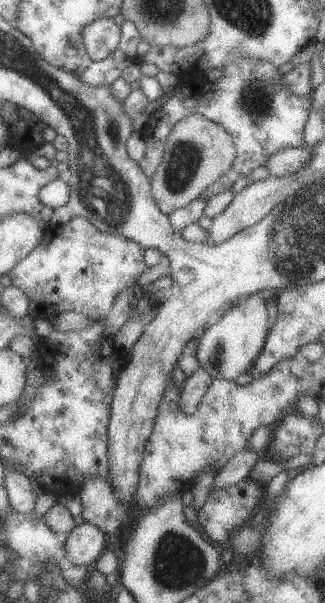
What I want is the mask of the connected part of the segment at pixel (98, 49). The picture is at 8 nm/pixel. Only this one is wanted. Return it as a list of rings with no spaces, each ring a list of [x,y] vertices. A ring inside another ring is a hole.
[[[99,18],[83,26],[79,36],[82,37],[87,55],[92,60],[100,60],[115,49],[119,33],[119,27],[112,18]]]

